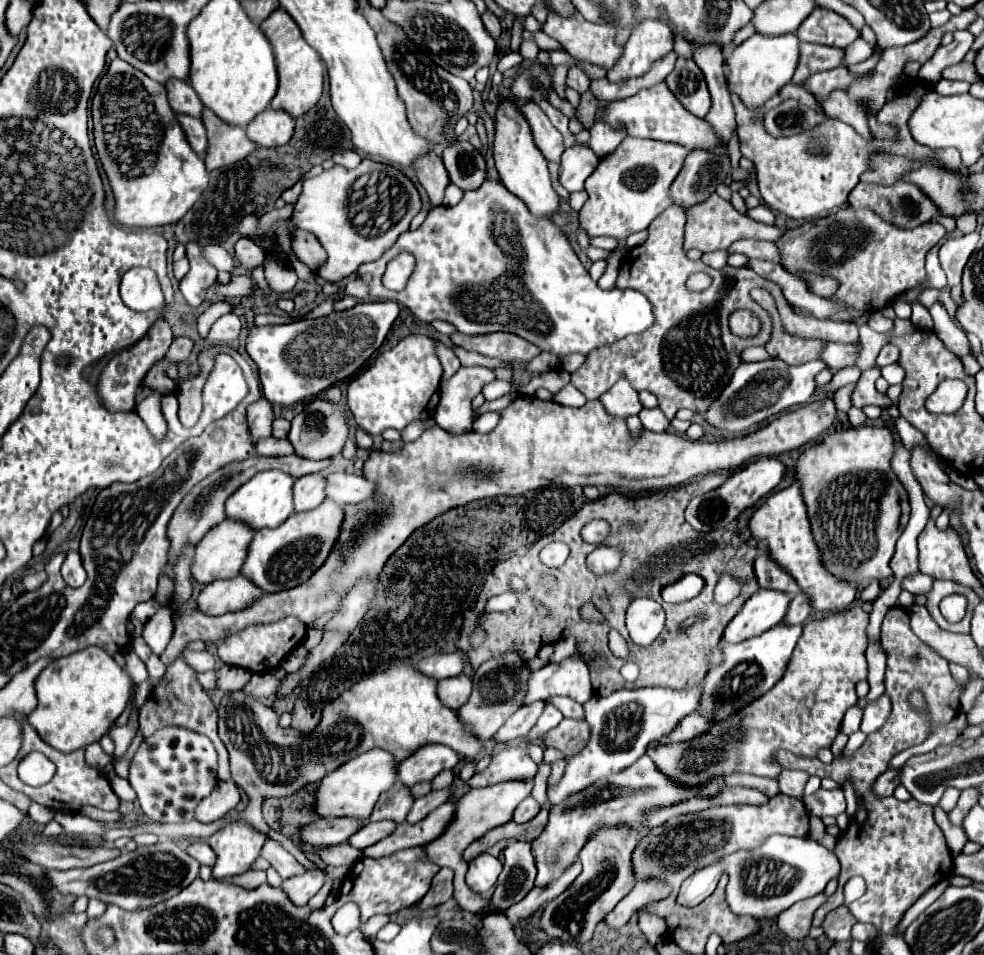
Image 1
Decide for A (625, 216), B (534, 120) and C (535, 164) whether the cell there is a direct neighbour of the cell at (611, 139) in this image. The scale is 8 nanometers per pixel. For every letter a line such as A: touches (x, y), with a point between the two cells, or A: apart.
A: touches (615, 148)
B: apart
C: apart

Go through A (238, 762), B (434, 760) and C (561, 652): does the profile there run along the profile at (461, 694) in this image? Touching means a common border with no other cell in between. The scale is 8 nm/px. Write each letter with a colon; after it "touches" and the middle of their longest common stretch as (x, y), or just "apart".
A: touches (441, 698)
B: apart
C: apart

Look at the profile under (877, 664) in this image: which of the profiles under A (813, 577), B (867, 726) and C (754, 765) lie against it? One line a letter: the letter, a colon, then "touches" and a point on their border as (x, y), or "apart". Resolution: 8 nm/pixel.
A: apart
B: touches (873, 699)
C: touches (866, 662)

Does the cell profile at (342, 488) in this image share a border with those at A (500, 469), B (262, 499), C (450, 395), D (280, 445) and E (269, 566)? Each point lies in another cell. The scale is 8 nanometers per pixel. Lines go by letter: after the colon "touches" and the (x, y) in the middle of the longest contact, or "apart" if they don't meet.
A: touches (369, 498)
B: apart
C: apart
D: apart
E: touches (335, 501)

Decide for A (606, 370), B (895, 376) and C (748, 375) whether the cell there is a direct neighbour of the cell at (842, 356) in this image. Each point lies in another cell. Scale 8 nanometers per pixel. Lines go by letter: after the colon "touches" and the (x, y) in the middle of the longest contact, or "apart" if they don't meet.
A: touches (841, 342)
B: apart
C: touches (822, 362)

